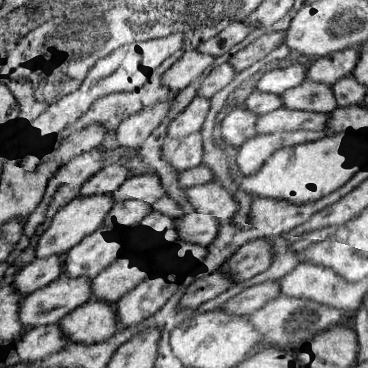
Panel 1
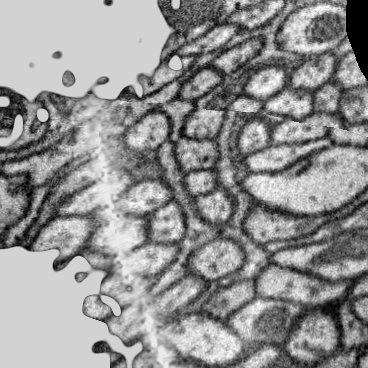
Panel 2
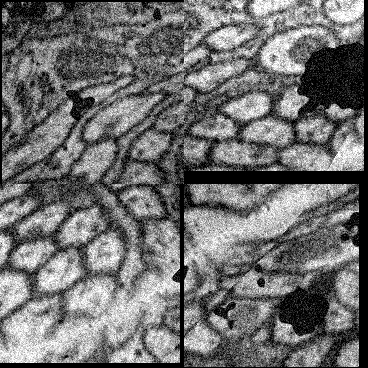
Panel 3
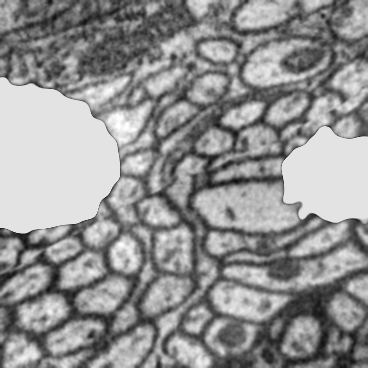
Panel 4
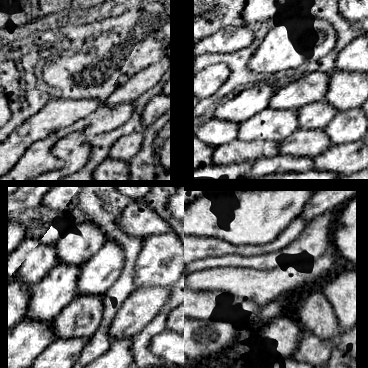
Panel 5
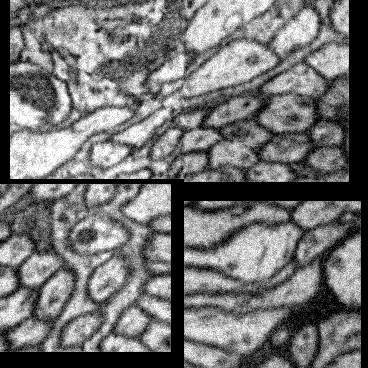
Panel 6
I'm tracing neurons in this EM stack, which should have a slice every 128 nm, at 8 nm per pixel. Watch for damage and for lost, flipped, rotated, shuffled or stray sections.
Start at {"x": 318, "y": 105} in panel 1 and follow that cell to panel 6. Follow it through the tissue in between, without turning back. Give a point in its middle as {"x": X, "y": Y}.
{"x": 232, "y": 152}

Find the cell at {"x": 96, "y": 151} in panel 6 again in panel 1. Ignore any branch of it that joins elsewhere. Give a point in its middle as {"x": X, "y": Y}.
{"x": 192, "y": 65}

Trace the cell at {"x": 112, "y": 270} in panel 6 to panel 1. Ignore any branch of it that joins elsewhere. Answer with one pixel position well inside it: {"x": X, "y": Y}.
{"x": 213, "y": 204}

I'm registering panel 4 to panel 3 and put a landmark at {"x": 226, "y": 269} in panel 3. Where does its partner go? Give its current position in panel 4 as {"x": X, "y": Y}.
{"x": 243, "y": 253}

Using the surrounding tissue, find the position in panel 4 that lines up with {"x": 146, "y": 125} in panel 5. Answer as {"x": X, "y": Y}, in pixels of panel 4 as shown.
{"x": 143, "y": 147}

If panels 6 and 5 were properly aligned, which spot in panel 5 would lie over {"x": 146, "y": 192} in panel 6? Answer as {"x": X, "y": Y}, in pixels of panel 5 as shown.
{"x": 166, "y": 191}

